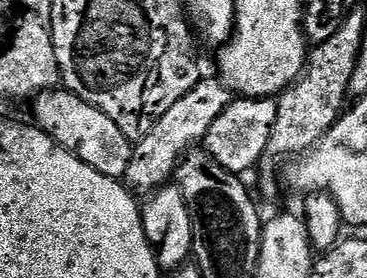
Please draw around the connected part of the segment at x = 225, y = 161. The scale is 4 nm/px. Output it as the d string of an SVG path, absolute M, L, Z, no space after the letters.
M239 96L228 104L225 112L221 112L221 116L217 116L217 120L213 120L209 132L203 137L201 146L202 149L209 152L209 156L213 156L213 160L217 160L217 164L221 164L221 168L243 176L246 175L246 170L251 170L259 161L264 161L269 136L273 136L273 124L277 124L277 101L275 98L245 98Z

